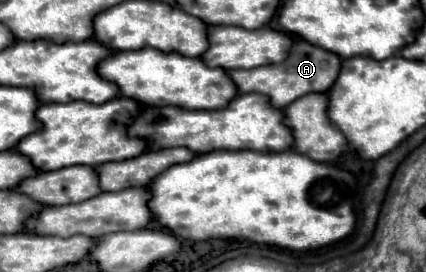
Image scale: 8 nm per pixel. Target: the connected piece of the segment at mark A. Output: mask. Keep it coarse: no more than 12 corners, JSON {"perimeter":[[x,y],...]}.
{"perimeter":[[296,40],[284,62],[230,70],[238,94],[282,110],[326,92],[340,56]]}

